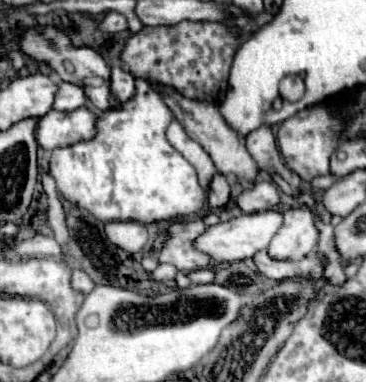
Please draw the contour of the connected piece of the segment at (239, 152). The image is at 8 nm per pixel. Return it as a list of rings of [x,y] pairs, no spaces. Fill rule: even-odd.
[[[149,82],[151,88],[159,90],[159,94],[163,96],[165,104],[169,106],[169,110],[173,112],[175,120],[185,128],[187,136],[193,138],[195,142],[199,142],[203,146],[203,150],[211,156],[211,160],[217,166],[217,172],[221,174],[237,174],[239,178],[249,178],[253,180],[257,176],[257,166],[255,160],[251,158],[251,154],[247,154],[245,144],[239,140],[239,136],[225,124],[219,106],[211,104],[211,102],[199,102],[199,100],[191,100],[191,98],[183,98],[177,90],[171,90],[171,86],[155,86],[153,82]]]

